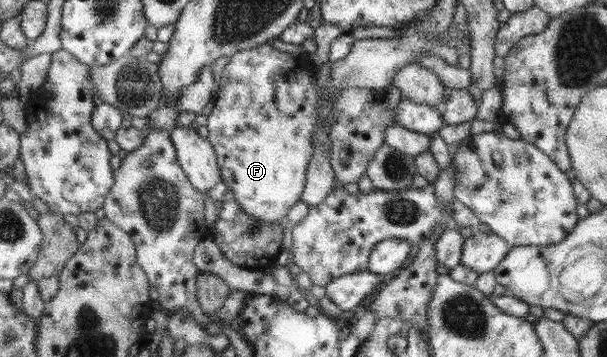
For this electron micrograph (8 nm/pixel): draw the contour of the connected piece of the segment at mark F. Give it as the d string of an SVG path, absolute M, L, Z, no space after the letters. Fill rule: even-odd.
M268 44L260 45L248 50L242 50L237 52L236 55L230 57L230 62L223 68L222 84L215 93L215 105L208 116L207 130L209 132L208 140L216 151L220 170L223 176L223 182L226 184L229 190L229 196L235 198L238 204L251 216L262 222L280 222L282 218L286 218L286 214L290 212L290 208L302 200L302 192L305 191L307 181L307 170L310 161L314 156L314 136L316 136L316 126L318 120L319 108L319 91L317 88L318 72L315 72L315 76L312 76L312 72L308 72L308 66L304 68L304 64L300 64L299 57L292 57L287 53L280 52L269 46Z

